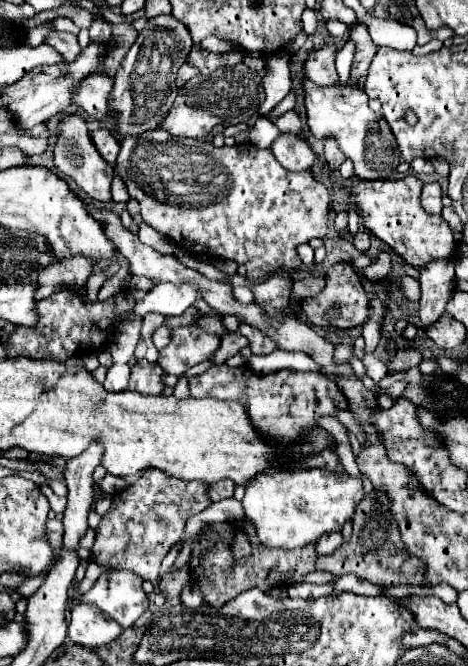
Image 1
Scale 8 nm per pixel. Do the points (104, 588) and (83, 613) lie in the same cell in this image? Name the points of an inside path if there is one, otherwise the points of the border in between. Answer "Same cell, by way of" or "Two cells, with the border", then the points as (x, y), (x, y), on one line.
Two cells, with the border (70, 608), (79, 603), (90, 603), (91, 605), (98, 606), (109, 619), (115, 620), (123, 629)

